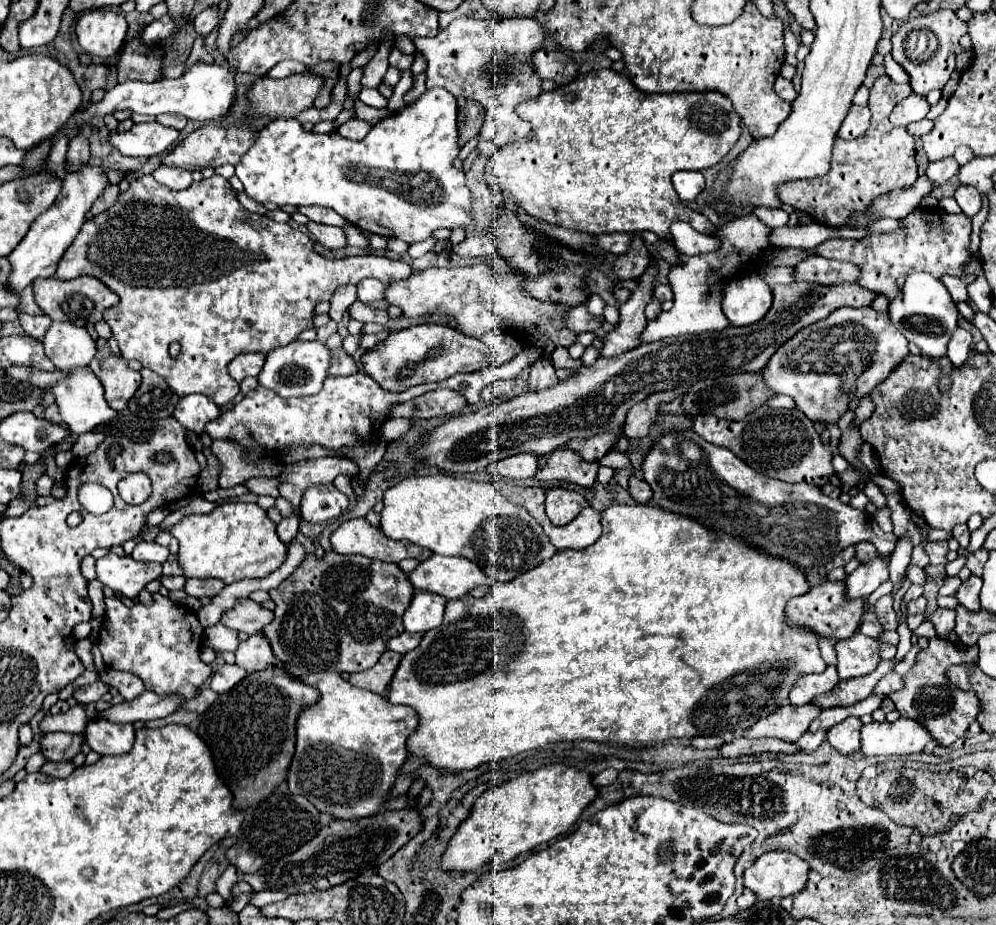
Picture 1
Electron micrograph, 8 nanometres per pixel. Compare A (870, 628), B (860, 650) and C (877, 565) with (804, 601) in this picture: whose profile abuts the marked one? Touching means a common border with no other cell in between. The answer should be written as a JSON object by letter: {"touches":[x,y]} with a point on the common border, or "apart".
{"A":{"touches":[860,620]},"B":{"touches":[846,638]},"C":{"touches":[845,597]}}

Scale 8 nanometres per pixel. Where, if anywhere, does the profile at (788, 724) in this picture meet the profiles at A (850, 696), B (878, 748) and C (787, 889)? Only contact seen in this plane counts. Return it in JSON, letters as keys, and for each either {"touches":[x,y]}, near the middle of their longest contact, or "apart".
{"A":{"touches":[816,705]},"B":"apart","C":"apart"}

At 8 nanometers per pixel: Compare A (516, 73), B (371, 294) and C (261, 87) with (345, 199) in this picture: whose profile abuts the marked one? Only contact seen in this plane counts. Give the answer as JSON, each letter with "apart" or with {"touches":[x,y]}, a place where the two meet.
{"A":{"touches":[444,89]},"B":"apart","C":{"touches":[283,118]}}

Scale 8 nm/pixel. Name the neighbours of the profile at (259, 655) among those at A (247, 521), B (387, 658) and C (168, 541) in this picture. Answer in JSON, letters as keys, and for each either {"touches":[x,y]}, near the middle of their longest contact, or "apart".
{"A":"apart","B":"apart","C":"apart"}

